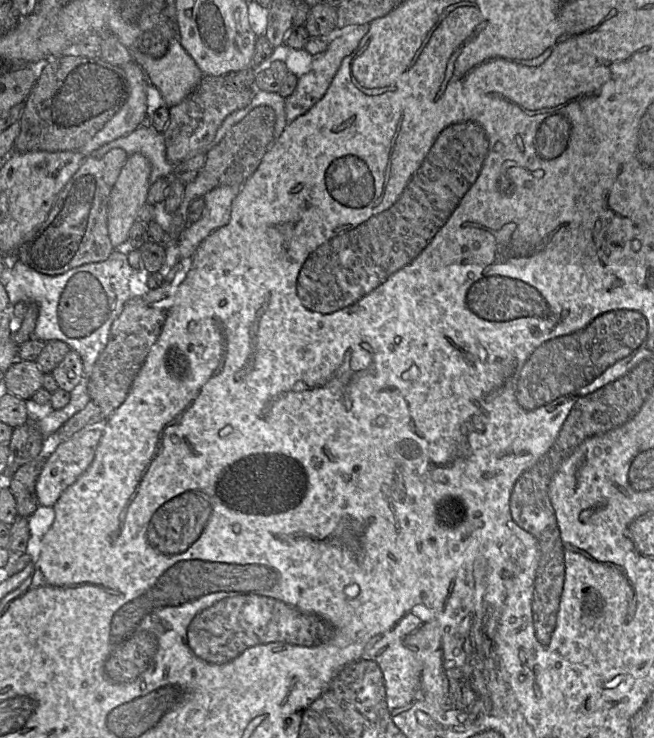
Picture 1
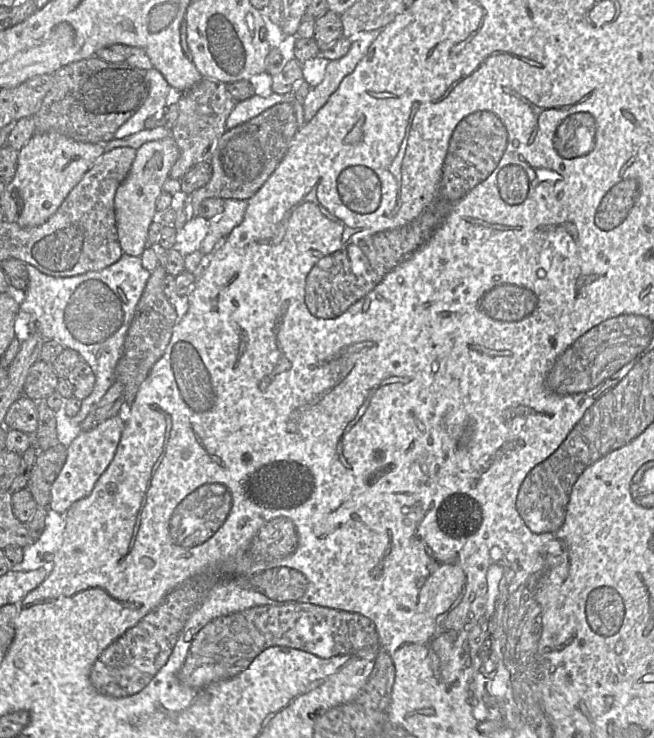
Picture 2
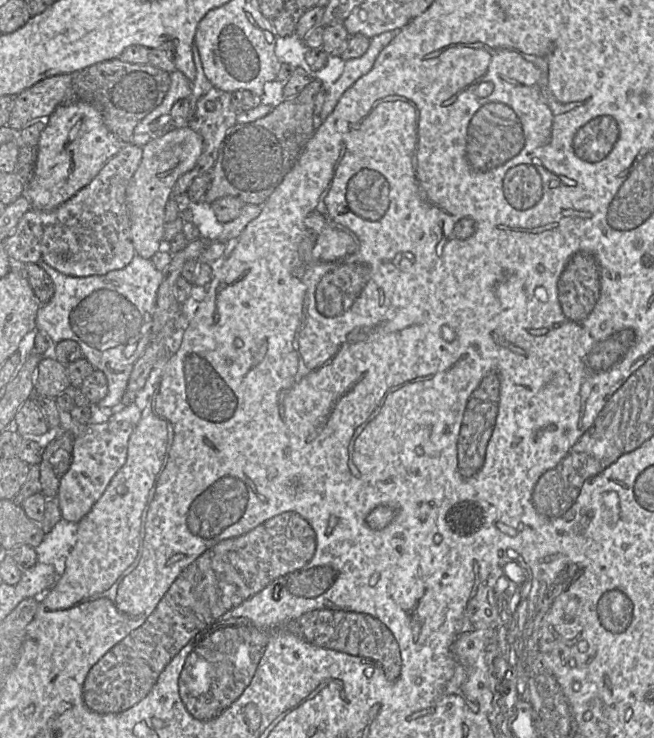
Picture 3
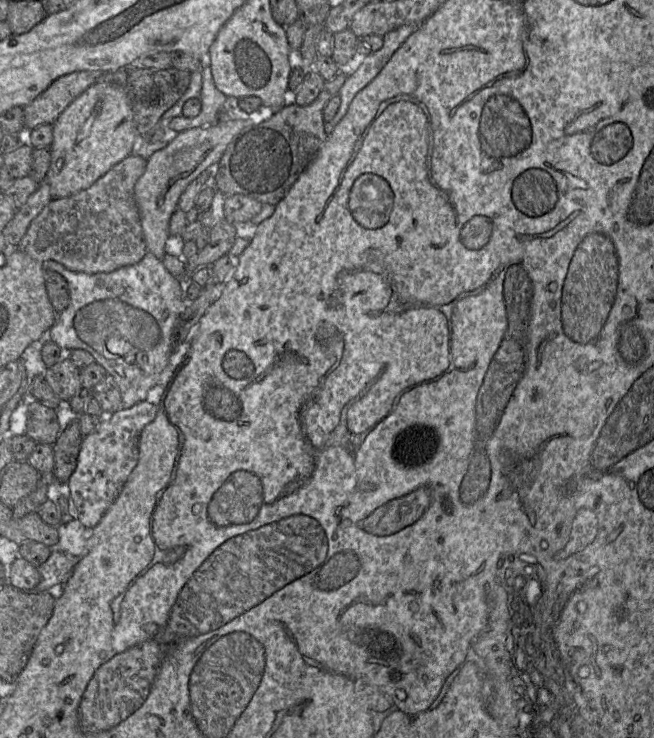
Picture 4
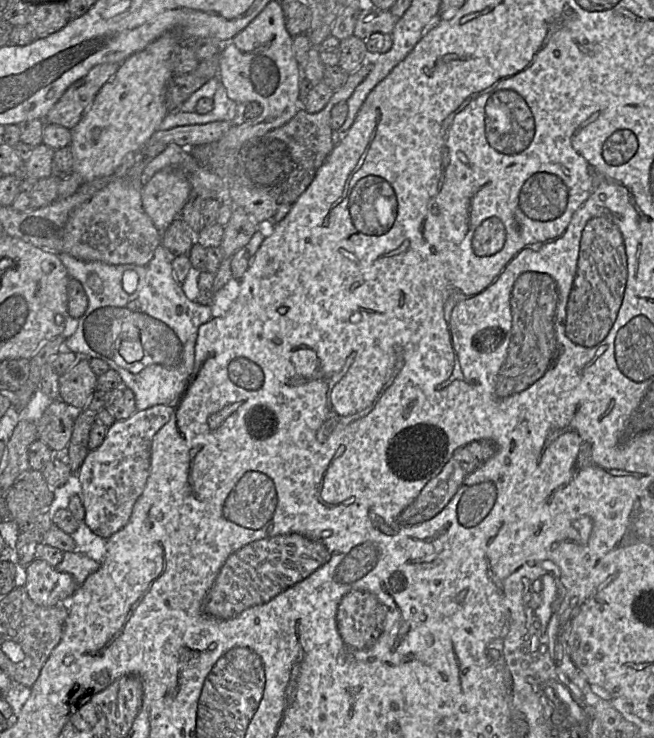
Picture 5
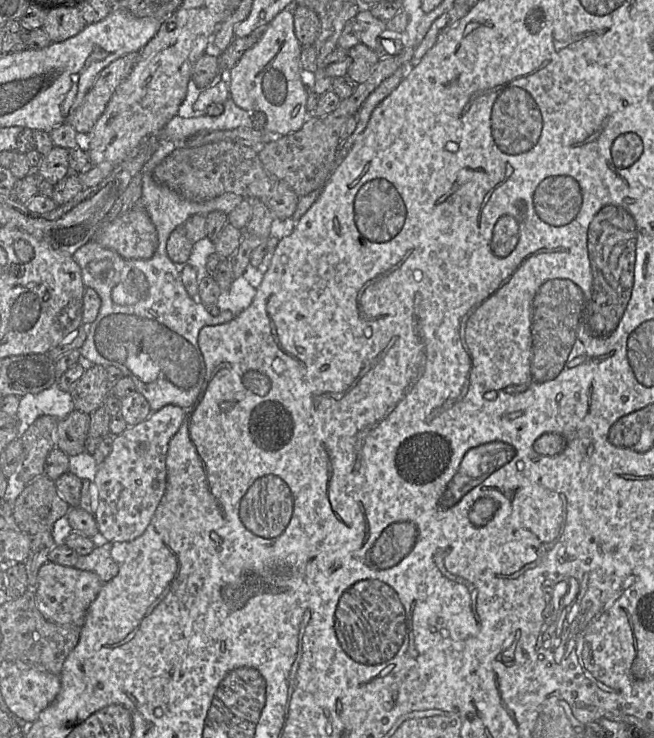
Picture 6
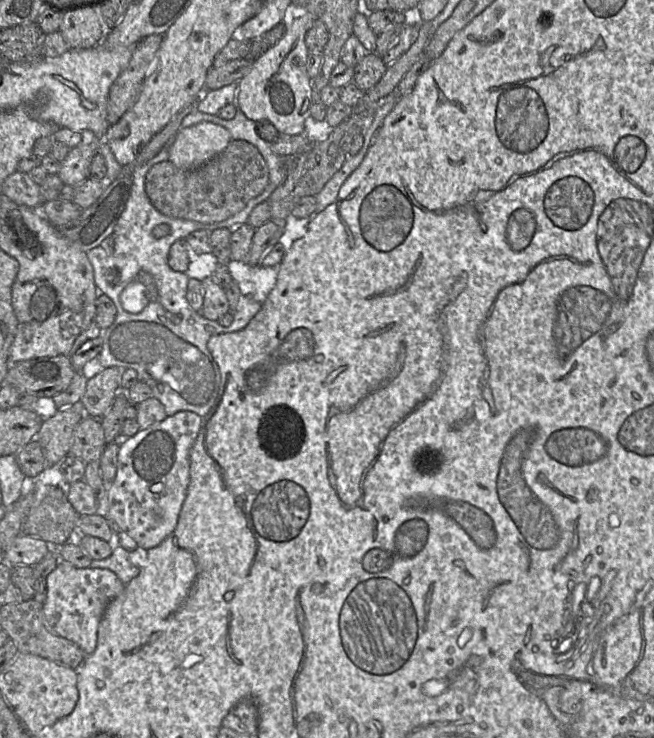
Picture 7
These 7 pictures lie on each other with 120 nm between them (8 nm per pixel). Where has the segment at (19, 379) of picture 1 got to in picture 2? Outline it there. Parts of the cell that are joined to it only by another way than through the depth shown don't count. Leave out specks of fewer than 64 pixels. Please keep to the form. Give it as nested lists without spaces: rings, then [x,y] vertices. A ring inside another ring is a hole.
[[[39,359],[29,369],[23,394],[32,400],[46,399],[56,391],[58,380],[52,363]]]

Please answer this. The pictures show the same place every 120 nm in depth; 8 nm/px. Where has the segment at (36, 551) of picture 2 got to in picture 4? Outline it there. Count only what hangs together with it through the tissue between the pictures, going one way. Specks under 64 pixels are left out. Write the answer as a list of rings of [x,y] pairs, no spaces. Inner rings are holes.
[[[78,520],[60,524],[57,527],[59,541],[49,547],[52,552],[64,552],[81,558],[87,554],[89,530]]]

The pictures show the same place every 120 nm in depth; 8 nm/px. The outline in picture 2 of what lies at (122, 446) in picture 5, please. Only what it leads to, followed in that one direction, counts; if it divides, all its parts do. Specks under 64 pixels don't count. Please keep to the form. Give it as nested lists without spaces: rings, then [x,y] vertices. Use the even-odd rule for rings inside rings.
[[[118,414],[90,430],[81,431],[70,443],[65,464],[50,489],[50,509],[65,515],[73,503],[90,495],[96,482],[114,458],[124,427],[124,414]]]

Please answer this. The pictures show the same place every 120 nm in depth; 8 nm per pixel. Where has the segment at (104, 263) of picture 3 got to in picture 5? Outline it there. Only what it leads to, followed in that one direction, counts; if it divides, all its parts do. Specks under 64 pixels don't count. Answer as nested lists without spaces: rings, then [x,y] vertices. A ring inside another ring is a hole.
[[[129,176],[118,178],[74,209],[66,223],[62,253],[82,261],[111,265],[146,265],[161,244],[162,234],[142,206],[142,182]]]

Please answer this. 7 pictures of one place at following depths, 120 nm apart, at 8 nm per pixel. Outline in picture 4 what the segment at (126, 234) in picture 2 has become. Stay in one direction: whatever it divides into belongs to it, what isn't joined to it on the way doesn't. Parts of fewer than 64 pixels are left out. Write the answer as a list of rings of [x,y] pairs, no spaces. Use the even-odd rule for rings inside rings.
[[[228,120],[213,126],[203,126],[178,132],[167,145],[154,152],[146,161],[143,175],[134,187],[134,197],[140,214],[143,236],[148,252],[162,261],[169,234],[169,222],[178,208],[178,201],[187,186],[209,166],[217,166],[227,146],[244,128],[265,120]]]

